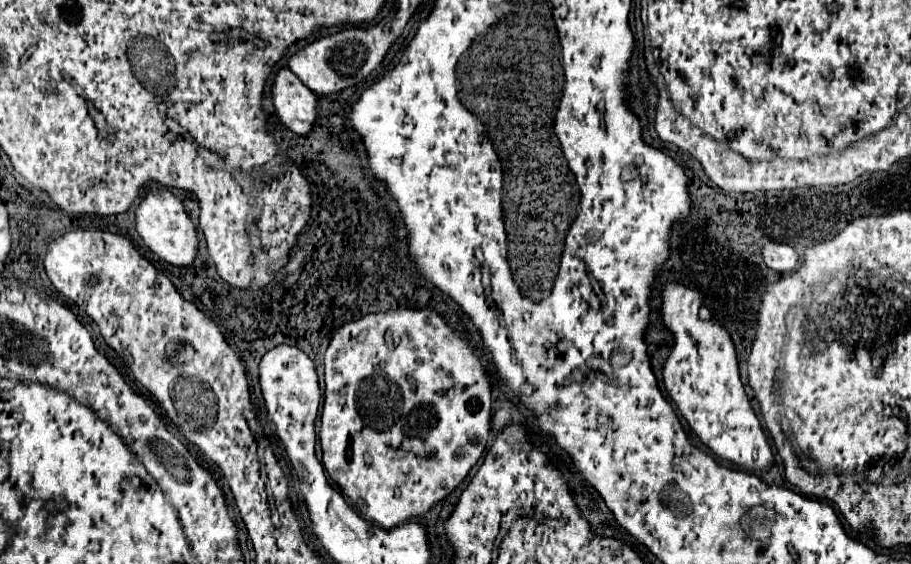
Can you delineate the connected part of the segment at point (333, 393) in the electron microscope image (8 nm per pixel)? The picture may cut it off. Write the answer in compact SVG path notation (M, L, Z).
M433 307L367 313L333 333L325 353L325 403L319 431L323 465L367 521L391 529L445 499L483 455L491 417L487 369L473 347Z

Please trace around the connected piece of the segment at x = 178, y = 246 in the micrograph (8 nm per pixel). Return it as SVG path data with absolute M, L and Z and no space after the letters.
M153 189L151 193L147 193L147 197L137 207L135 215L137 215L137 231L143 237L145 245L155 255L177 267L189 267L195 261L199 249L197 229L189 219L183 203L169 189Z

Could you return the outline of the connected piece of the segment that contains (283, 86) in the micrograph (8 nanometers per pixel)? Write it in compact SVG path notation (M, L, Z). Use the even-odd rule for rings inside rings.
M279 69L275 77L273 103L289 131L309 135L317 119L317 97L289 69Z

